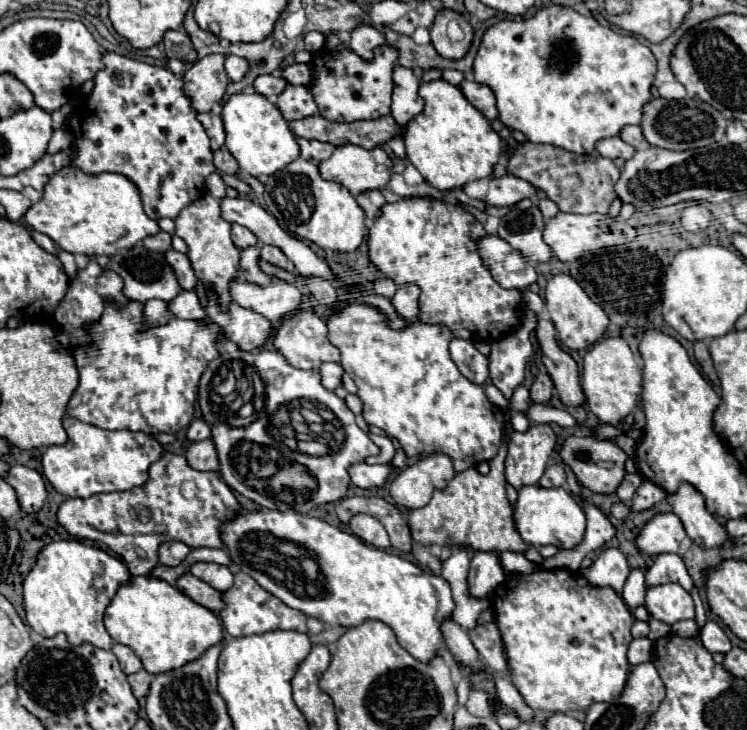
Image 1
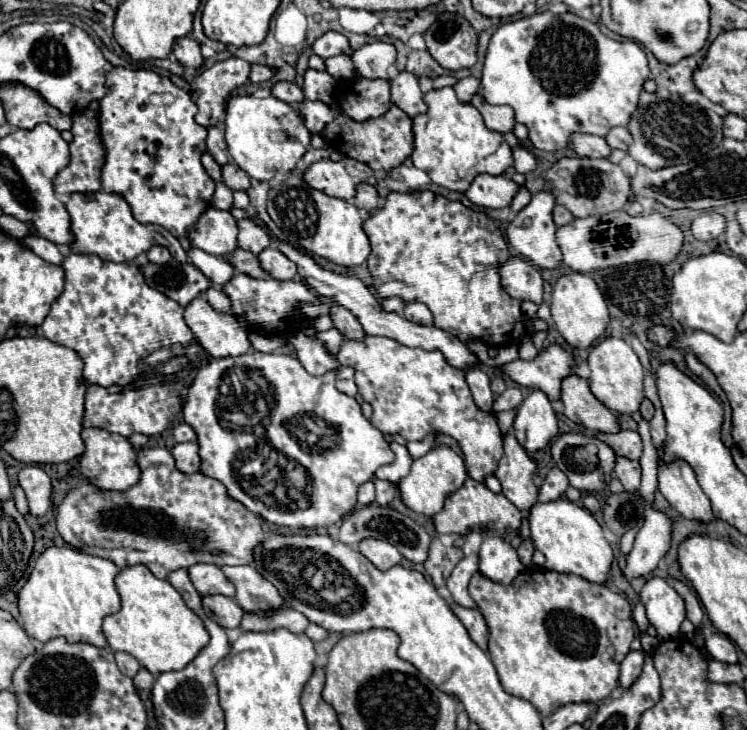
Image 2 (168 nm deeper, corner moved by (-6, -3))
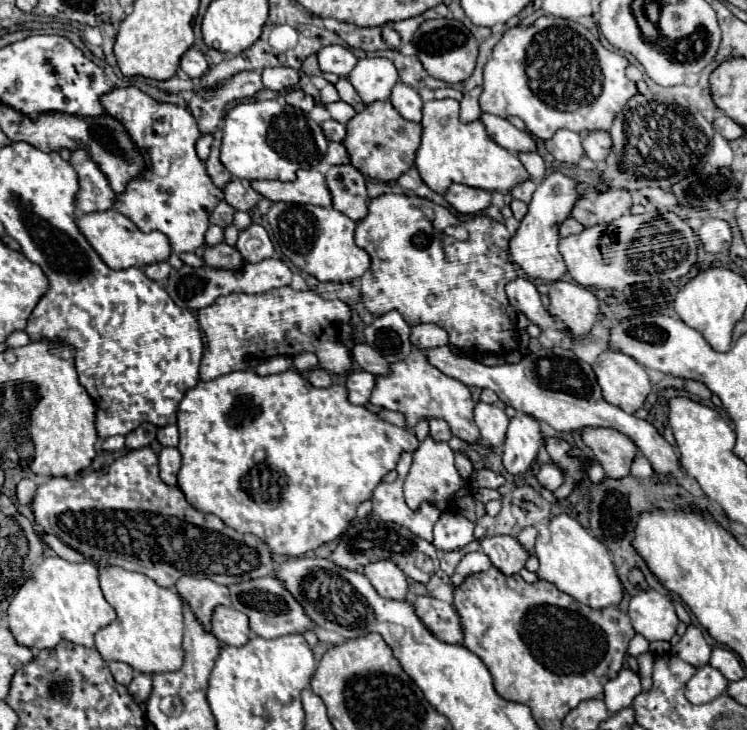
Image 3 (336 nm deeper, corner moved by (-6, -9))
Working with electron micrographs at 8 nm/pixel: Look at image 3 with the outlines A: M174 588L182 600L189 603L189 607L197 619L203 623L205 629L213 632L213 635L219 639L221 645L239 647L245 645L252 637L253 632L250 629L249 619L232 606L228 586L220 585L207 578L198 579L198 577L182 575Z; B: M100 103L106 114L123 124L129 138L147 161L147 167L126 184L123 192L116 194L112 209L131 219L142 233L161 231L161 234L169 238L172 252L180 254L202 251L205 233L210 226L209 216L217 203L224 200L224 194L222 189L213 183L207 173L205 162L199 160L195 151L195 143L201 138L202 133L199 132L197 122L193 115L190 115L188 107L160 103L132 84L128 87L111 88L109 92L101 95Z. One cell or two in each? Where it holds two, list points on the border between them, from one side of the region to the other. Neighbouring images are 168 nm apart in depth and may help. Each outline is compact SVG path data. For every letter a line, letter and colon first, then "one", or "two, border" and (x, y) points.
A: two, border (231, 606), (219, 604), (212, 611), (210, 630)
B: one

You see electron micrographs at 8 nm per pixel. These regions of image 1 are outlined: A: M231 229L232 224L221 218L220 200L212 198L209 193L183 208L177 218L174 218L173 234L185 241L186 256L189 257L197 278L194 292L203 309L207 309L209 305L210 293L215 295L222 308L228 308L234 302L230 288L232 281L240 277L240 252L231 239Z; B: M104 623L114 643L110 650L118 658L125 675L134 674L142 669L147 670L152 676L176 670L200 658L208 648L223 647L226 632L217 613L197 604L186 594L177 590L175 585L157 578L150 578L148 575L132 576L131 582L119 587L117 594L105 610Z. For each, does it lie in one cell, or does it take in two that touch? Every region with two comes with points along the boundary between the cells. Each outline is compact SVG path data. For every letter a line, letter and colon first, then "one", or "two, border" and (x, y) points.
A: one
B: two, border (114, 643), (126, 645), (139, 659), (143, 668)

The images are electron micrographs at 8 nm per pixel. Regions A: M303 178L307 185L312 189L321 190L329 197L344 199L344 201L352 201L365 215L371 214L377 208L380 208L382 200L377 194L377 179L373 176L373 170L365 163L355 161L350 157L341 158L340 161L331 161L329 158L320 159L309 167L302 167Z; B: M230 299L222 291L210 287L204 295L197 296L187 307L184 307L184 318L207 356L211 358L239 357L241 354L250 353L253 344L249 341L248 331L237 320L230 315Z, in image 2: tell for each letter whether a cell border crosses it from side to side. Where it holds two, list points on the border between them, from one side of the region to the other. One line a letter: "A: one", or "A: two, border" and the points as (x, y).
A: two, border (375, 186), (370, 183), (360, 183), (355, 188), (352, 200)
B: two, border (204, 295), (205, 299), (216, 310), (229, 314)

